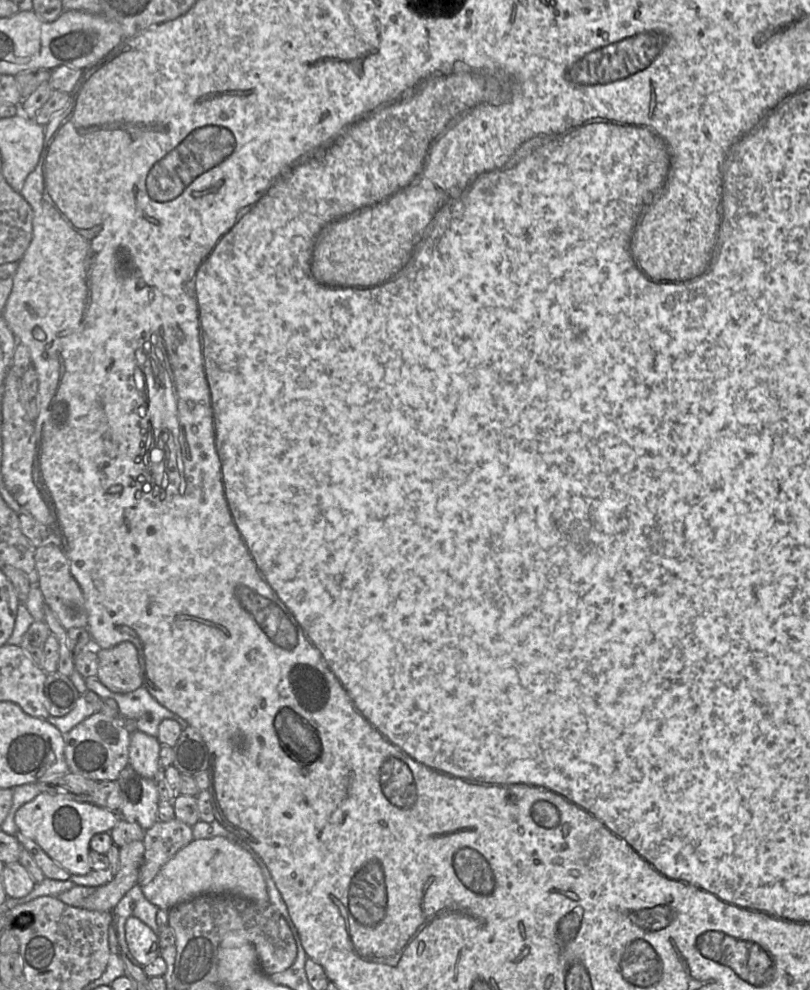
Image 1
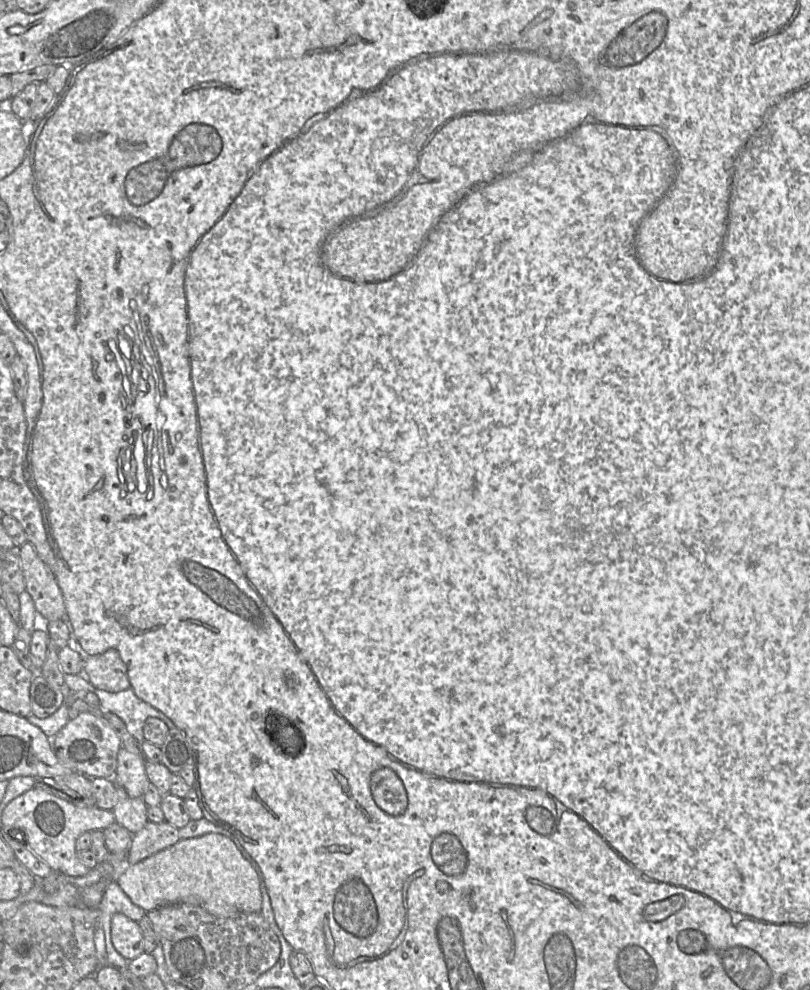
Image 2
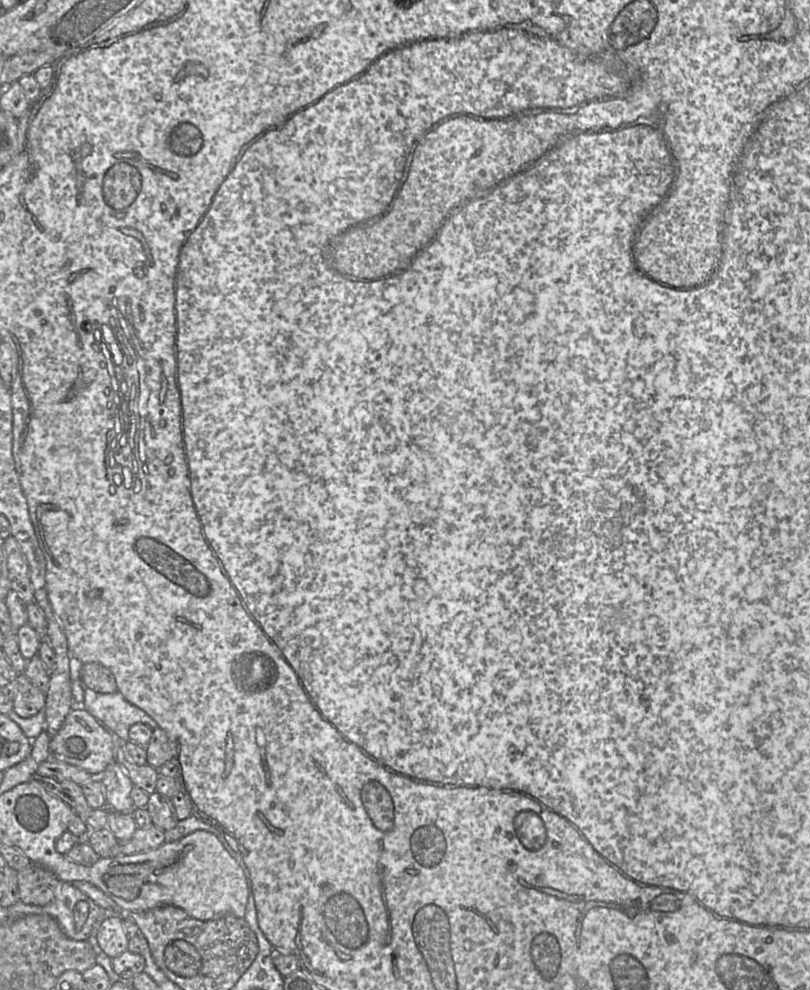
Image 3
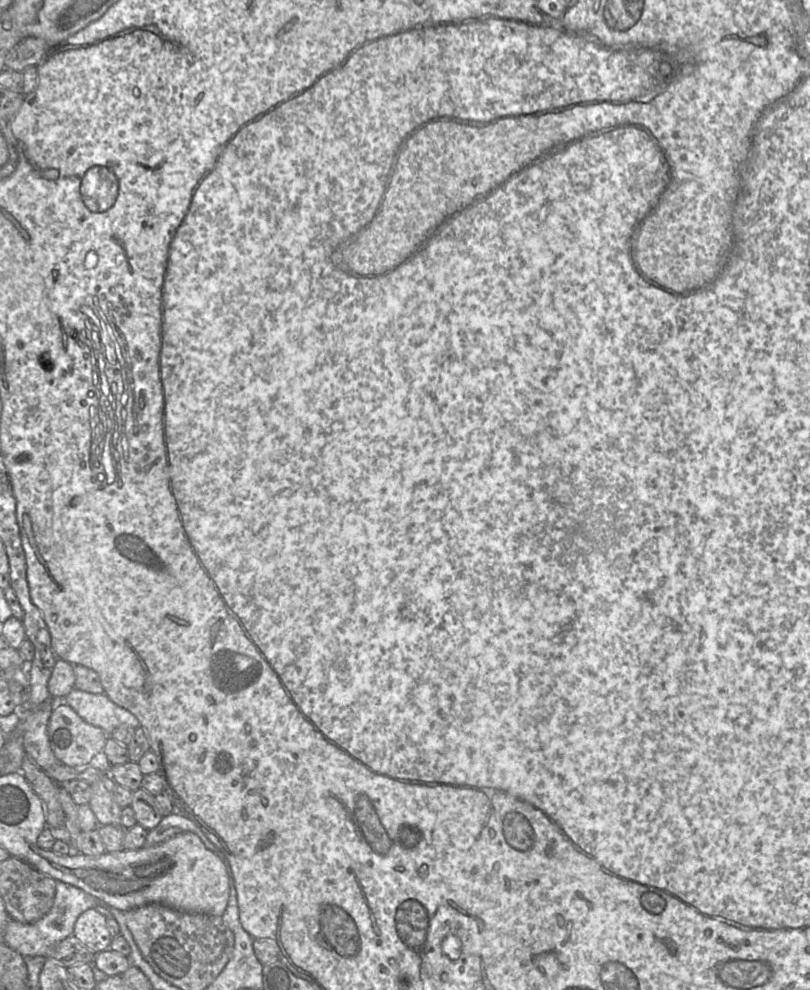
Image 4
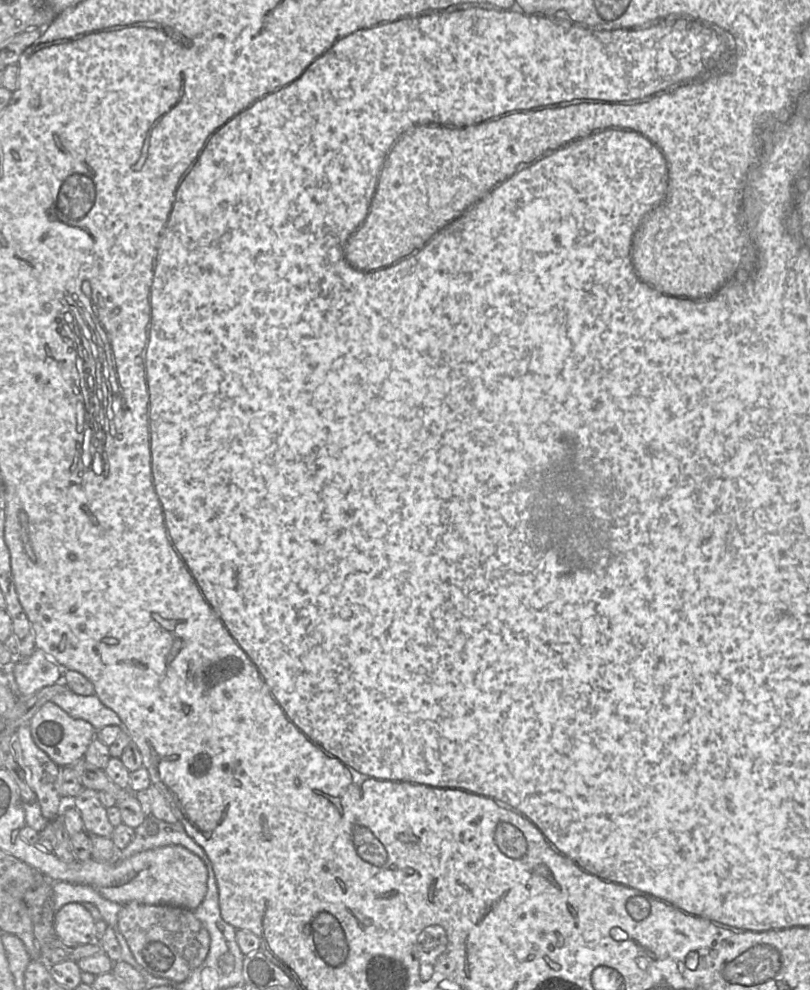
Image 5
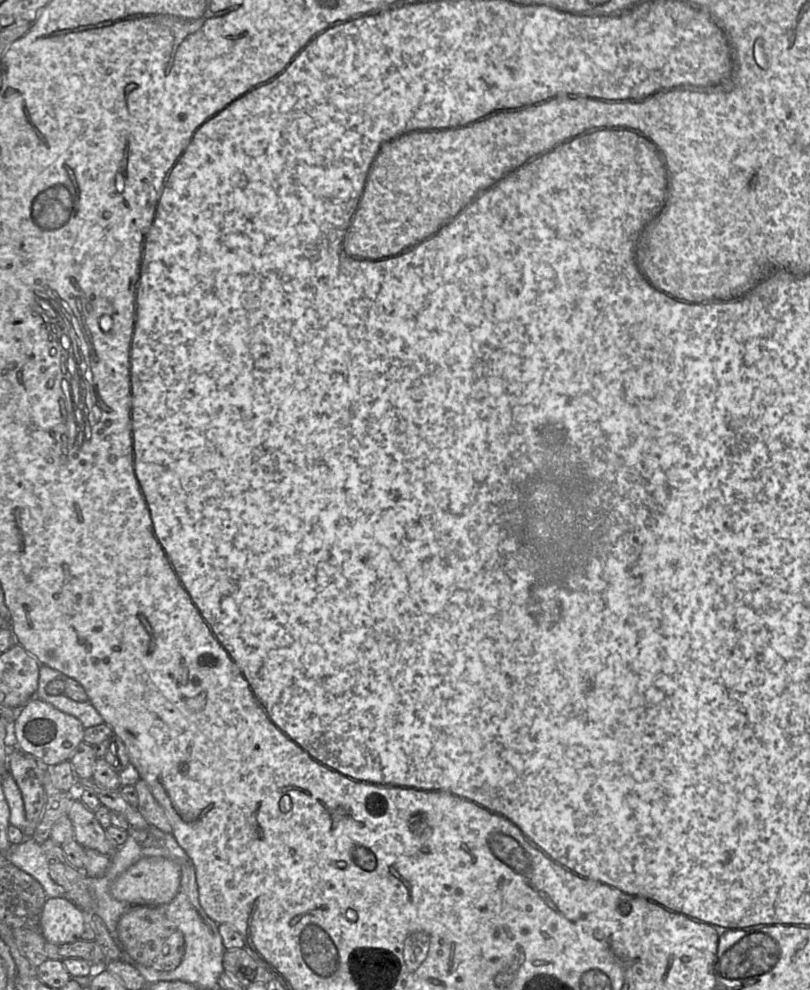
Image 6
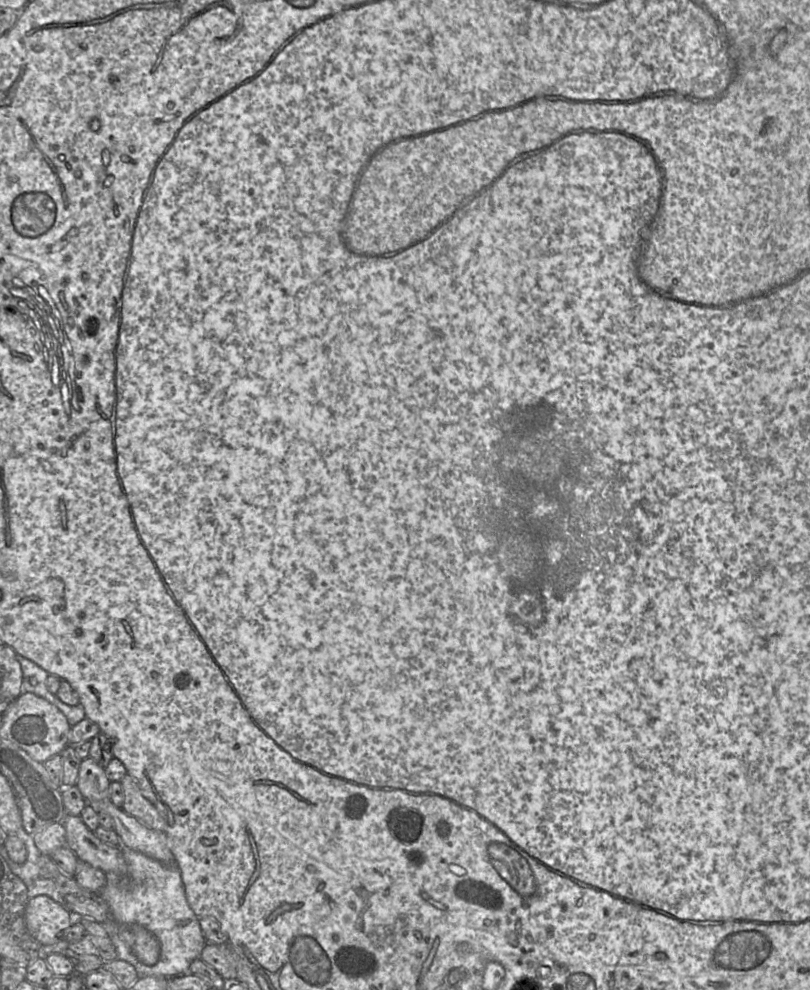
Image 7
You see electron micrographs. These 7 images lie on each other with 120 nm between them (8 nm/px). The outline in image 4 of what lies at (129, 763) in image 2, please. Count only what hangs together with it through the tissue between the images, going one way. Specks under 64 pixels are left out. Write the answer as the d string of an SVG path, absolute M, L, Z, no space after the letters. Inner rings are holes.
M106 772L97 782L91 784L92 795L88 803L94 812L99 826L121 825L122 808L112 797L116 782Z

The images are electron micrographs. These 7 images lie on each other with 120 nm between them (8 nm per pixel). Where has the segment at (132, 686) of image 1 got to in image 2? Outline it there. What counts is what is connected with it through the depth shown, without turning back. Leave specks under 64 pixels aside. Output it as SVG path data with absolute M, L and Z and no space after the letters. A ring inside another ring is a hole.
M114 649L85 657L83 671L97 689L116 693L130 688L127 666Z

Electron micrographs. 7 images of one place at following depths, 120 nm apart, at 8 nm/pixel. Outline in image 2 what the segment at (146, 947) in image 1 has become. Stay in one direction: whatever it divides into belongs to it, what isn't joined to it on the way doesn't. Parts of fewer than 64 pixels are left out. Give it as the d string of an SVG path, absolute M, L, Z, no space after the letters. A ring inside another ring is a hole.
M123 914L111 920L111 941L115 950L124 958L133 960L144 951L144 935L139 924Z

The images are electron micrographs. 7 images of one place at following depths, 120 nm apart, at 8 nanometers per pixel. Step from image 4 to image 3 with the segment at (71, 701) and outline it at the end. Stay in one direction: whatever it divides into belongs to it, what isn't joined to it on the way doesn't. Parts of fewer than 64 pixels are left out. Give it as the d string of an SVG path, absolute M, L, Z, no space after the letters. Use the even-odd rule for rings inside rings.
M84 687L83 708L110 732L129 740L131 726L141 723L155 729L158 724L145 711L128 702L120 692L98 693Z

